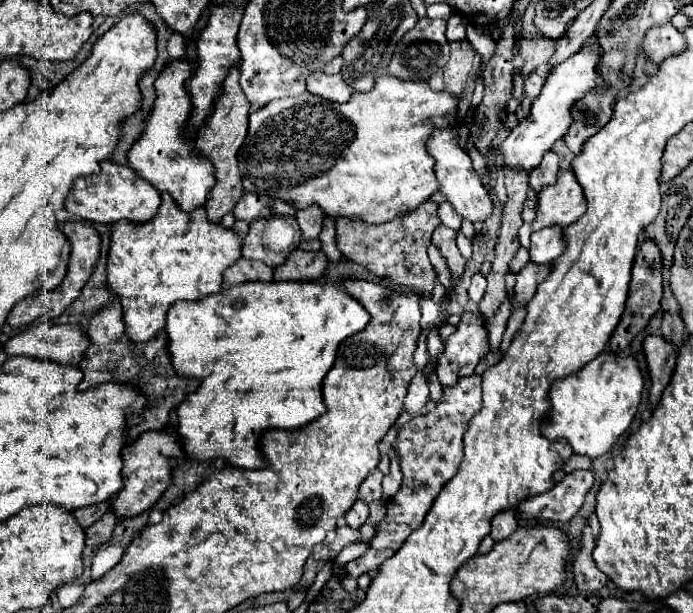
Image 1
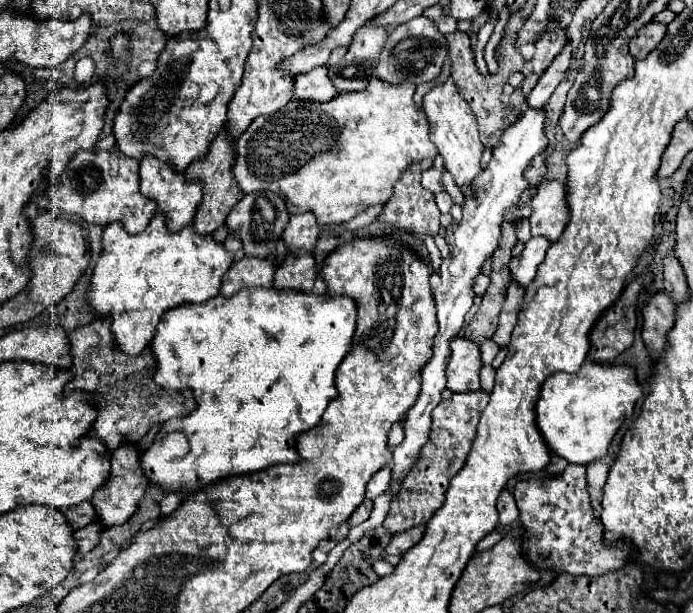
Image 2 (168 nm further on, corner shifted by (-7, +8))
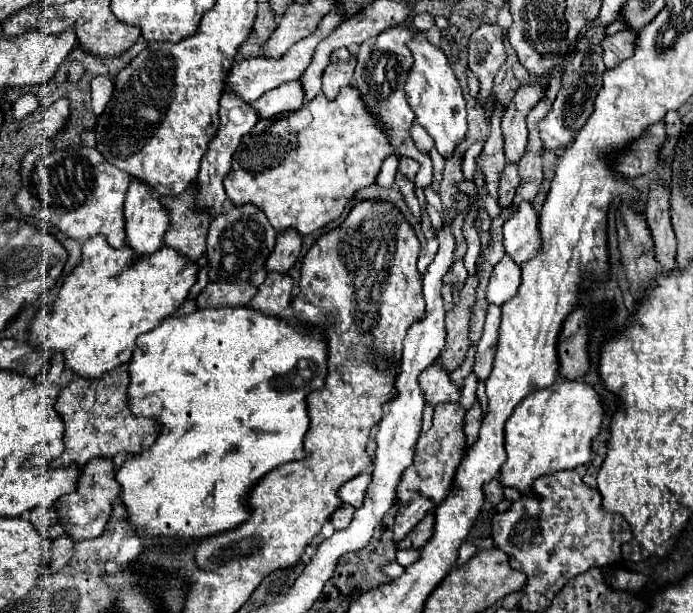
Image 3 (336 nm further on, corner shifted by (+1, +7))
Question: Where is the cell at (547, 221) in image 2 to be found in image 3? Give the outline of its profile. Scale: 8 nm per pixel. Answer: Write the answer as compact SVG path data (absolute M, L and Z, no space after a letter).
M520 202L504 222L504 250L518 264L534 258L540 252L542 238L538 228L538 212L530 202Z

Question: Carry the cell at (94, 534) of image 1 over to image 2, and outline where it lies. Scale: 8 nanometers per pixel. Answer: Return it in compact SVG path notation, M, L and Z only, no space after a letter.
M92 523L84 529L78 529L74 531L74 541L76 541L76 547L78 547L78 555L86 555L88 551L92 551L96 545L98 545L98 539L100 539L100 531L102 527Z

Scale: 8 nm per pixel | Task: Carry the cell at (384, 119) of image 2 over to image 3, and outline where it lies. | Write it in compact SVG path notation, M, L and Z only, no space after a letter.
M300 80L268 90L268 94L252 102L250 106L264 120L260 120L252 128L252 134L244 136L244 142L240 142L234 154L232 168L224 178L226 194L234 202L234 206L252 202L260 206L264 214L268 214L270 224L278 232L286 228L296 228L302 236L318 228L324 228L328 222L340 218L344 206L350 200L354 200L354 194L376 182L376 176L384 160L390 156L398 156L398 150L390 144L388 134L380 132L380 122L366 108L360 90L356 86L346 86L344 90L340 90L340 94L334 100L328 100L324 94L318 94L314 100L306 104L304 102L306 102L306 94Z

